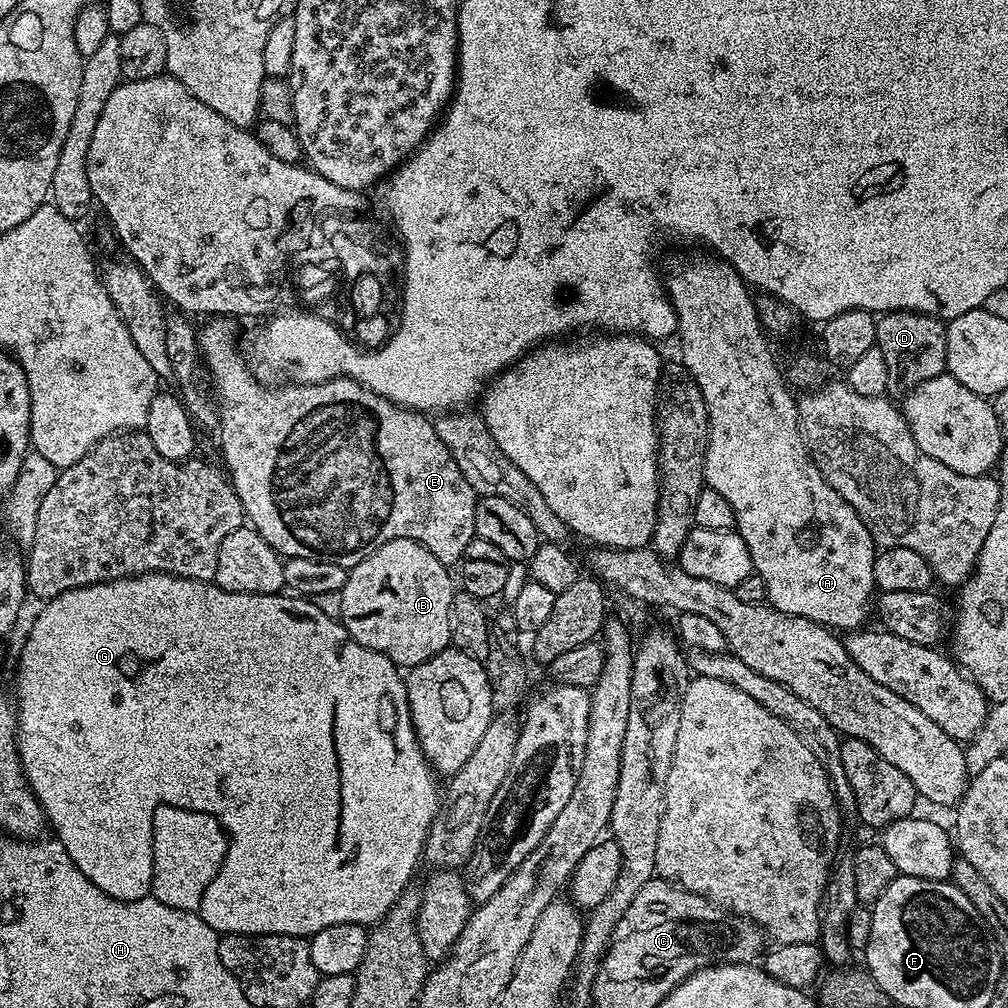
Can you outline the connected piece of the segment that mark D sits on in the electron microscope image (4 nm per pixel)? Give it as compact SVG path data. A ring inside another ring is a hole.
M890 312L877 319L876 347L882 350L882 358L886 358L889 393L907 394L922 382L945 375L947 333L945 321L920 312Z

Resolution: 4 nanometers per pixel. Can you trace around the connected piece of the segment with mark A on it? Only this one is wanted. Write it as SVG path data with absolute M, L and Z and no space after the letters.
M711 258L712 260L688 260L685 264L680 264L672 272L672 277L667 277L666 291L668 299L672 301L672 306L676 310L676 332L680 336L680 360L683 371L692 377L692 381L702 392L702 398L706 402L706 414L708 415L708 445L706 446L706 458L704 459L704 483L707 487L718 490L726 502L730 502L730 510L734 510L736 519L735 531L740 533L742 542L746 542L746 550L750 550L752 559L752 571L755 575L766 582L767 603L777 608L779 612L785 612L798 618L806 618L824 625L825 628L833 630L860 630L865 627L864 619L870 616L870 609L874 604L874 593L877 591L874 582L874 562L876 561L877 547L872 540L870 530L858 518L854 506L822 478L818 466L812 461L812 455L808 453L808 447L804 445L804 435L800 433L800 419L796 409L798 400L793 389L784 374L781 365L776 365L776 360L772 357L772 352L768 349L769 337L760 326L760 319L756 313L756 301L749 285L744 283L744 279L728 265L725 260Z

